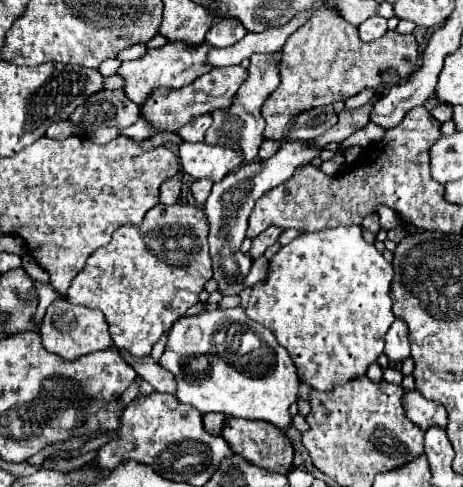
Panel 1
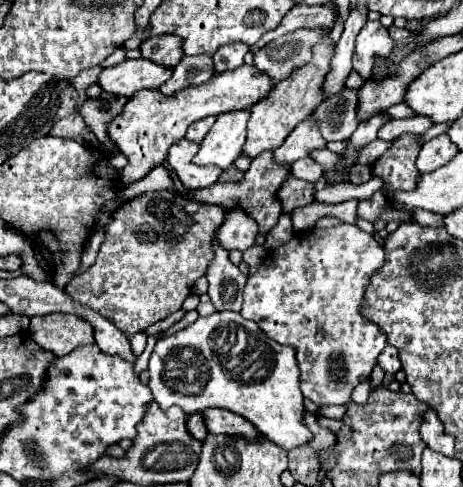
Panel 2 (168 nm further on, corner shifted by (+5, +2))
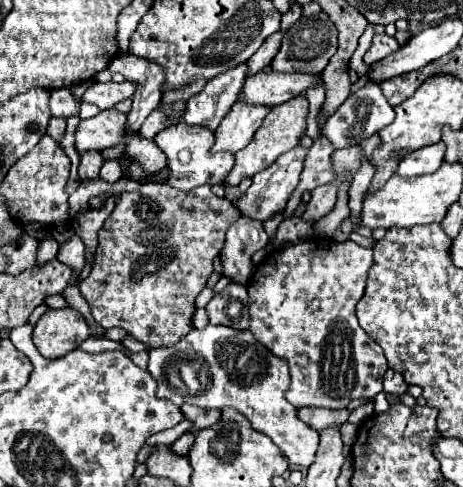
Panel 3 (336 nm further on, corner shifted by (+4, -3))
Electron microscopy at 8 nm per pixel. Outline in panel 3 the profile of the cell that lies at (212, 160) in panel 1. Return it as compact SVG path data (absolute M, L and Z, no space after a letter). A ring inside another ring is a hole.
M237 99L215 131L215 137L217 137L215 149L217 151L227 149L237 153L241 147L245 147L253 139L255 131L261 127L269 111L271 107L267 105L251 105Z

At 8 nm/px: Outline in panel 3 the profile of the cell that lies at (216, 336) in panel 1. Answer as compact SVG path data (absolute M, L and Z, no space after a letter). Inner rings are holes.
M221 325L193 329L173 347L149 351L147 369L157 381L157 397L169 399L179 407L183 403L205 409L237 407L251 421L255 431L275 441L291 465L309 467L315 461L319 433L299 421L295 407L285 399L289 367L285 359L277 359L265 351L265 347L253 339L251 331L233 331Z

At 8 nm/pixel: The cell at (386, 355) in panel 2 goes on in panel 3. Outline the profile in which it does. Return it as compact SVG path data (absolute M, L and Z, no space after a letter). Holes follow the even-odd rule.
M387 369L385 377L383 377L383 391L393 395L393 397L401 397L407 393L407 383L403 381L403 375L393 371L393 369Z

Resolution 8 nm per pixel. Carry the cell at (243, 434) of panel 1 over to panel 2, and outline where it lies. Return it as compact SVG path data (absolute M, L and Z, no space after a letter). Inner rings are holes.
M204 410L208 432L212 434L224 434L224 436L236 436L246 438L248 442L258 442L262 436L252 422L248 422L242 416L236 416L228 410Z

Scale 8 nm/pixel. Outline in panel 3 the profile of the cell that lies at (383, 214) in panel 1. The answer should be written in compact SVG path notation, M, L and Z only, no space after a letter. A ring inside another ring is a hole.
M435 143L435 145L427 145L423 149L405 153L397 173L405 175L405 177L413 177L413 175L427 175L439 169L439 165L443 163L443 155L445 155L445 145L443 143Z

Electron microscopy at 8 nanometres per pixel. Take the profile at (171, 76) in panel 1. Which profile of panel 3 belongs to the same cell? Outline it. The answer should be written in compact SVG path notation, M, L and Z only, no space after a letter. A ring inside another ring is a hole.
M125 81L125 83L93 83L81 97L83 103L93 103L99 109L111 109L115 107L119 101L127 99L133 95L133 83Z

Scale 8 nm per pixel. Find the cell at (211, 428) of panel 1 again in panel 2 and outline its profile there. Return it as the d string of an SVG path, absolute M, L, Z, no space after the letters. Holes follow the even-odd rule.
M190 414L188 416L188 432L196 438L196 440L204 440L208 436L208 428L204 424L204 416L202 414Z

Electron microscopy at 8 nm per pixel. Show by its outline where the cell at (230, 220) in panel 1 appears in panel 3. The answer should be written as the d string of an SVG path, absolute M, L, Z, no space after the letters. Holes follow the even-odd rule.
M231 283L207 303L205 311L211 325L225 325L245 331L249 329L249 311L245 307L247 287L237 287L235 283Z

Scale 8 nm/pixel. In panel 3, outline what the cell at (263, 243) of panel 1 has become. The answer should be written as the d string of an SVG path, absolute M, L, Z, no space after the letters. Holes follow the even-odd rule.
M295 147L295 149L287 151L287 153L281 155L271 167L267 167L267 169L261 171L261 173L257 173L257 175L253 177L253 183L251 183L251 187L247 189L247 193L241 195L239 199L235 199L233 203L235 203L237 207L241 207L241 213L243 213L245 217L253 217L253 219L259 219L259 221L265 221L265 219L273 217L275 213L283 211L285 205L287 205L287 199L291 197L293 189L295 189L297 183L299 183L299 175L301 175L305 157L307 157L307 149Z

